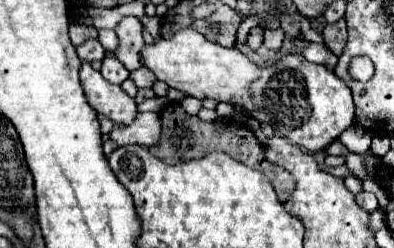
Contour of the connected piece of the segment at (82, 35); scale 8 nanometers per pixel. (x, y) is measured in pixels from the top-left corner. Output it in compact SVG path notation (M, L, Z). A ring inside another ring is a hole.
M73 23L73 25L69 27L69 37L71 37L73 45L79 47L79 45L85 43L87 39L97 39L97 29L91 27L91 25L77 25L77 23Z

